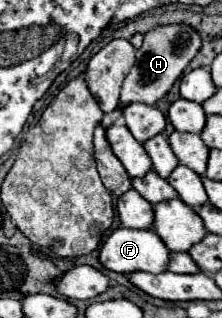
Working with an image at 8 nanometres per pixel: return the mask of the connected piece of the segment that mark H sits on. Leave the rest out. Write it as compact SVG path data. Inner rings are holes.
M182 23L158 25L158 27L150 29L144 35L142 47L136 49L136 63L124 79L120 103L128 105L134 101L140 101L146 105L154 105L158 99L162 99L170 91L174 81L182 75L182 71L188 67L188 63L200 51L200 45L202 45L200 33L188 25L182 25Z

